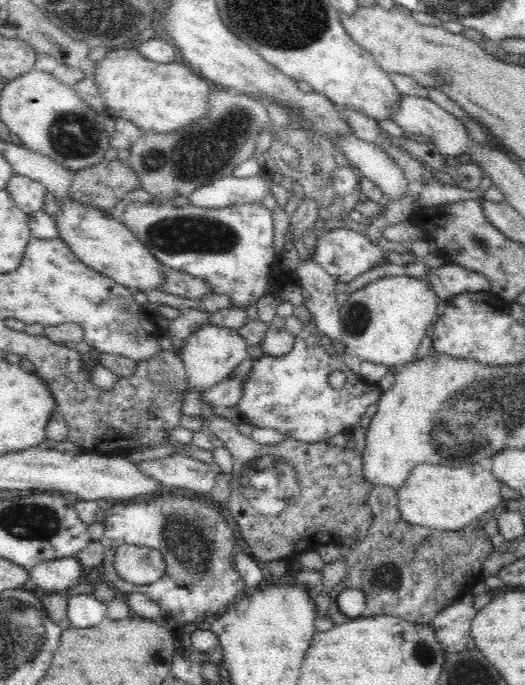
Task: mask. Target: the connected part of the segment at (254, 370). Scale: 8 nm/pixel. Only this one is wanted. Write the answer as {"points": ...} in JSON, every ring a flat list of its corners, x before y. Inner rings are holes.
{"points":[[305,322,300,334,314,334,314,342,320,342,321,346,310,350,308,344,296,336,288,354,262,355,254,360,247,373,248,378,242,382,242,392,236,406,242,421,252,426,276,429,285,437,304,443,329,442,338,432,349,434,352,427,361,422,370,404,379,402,383,392,377,384,355,375,318,335,314,323],[334,370,342,370,347,376,346,384,340,389,334,389,328,383,328,376]]}

